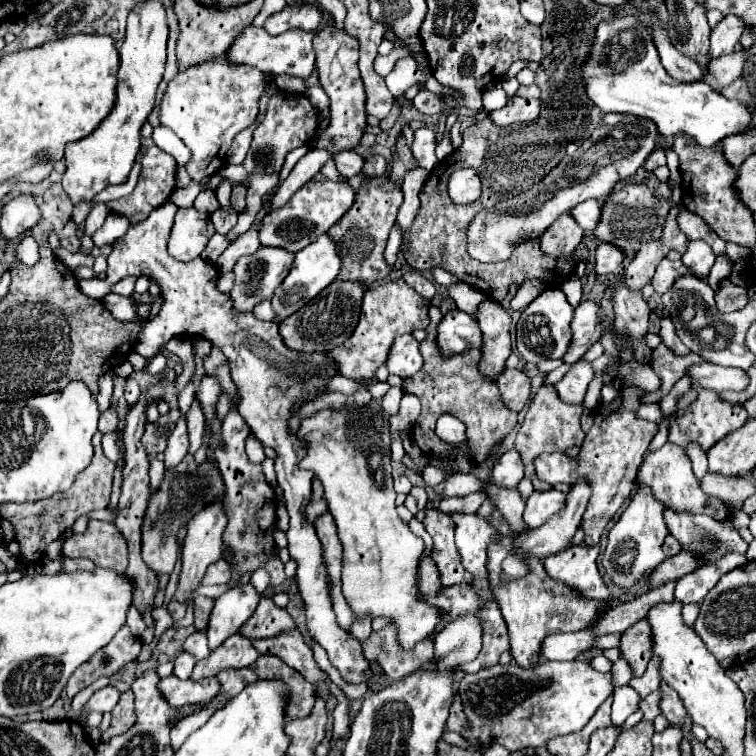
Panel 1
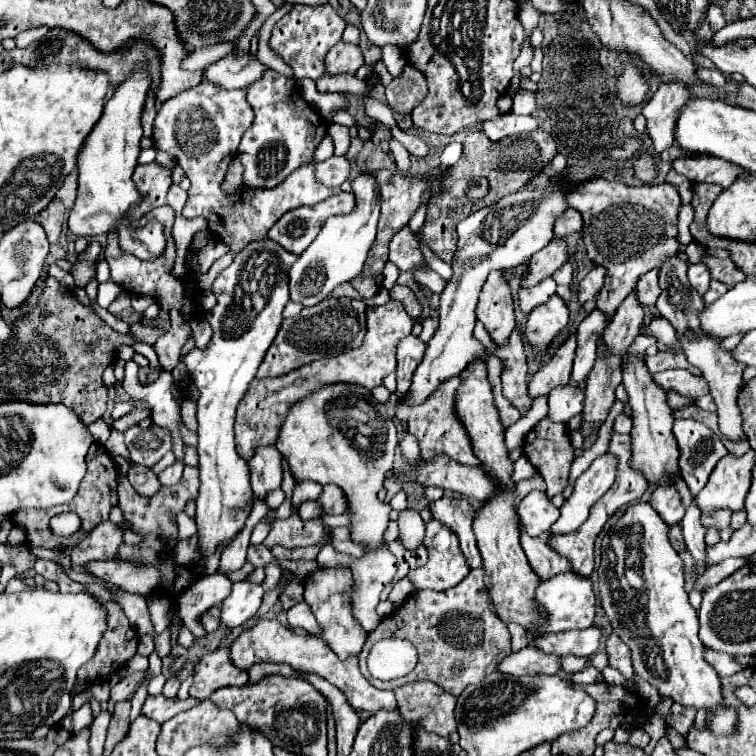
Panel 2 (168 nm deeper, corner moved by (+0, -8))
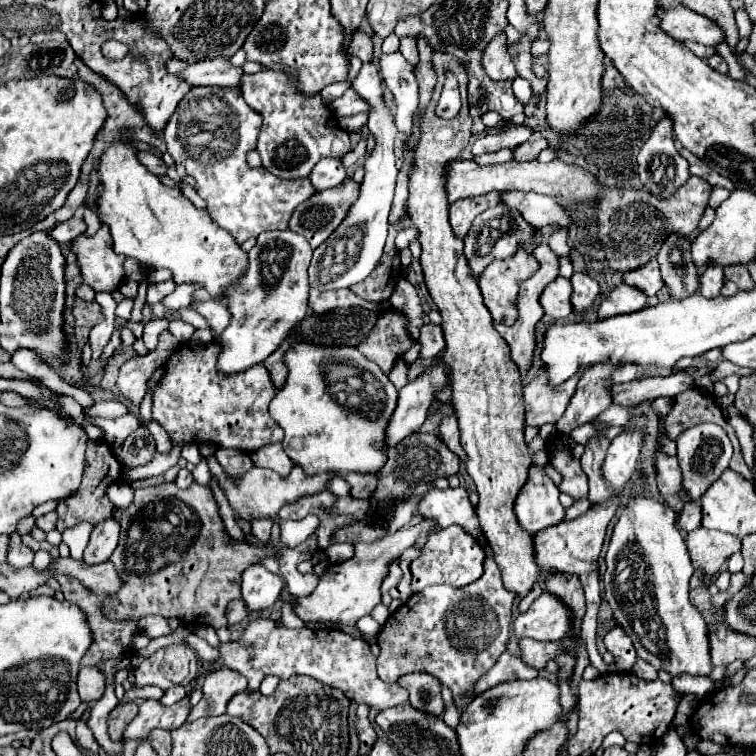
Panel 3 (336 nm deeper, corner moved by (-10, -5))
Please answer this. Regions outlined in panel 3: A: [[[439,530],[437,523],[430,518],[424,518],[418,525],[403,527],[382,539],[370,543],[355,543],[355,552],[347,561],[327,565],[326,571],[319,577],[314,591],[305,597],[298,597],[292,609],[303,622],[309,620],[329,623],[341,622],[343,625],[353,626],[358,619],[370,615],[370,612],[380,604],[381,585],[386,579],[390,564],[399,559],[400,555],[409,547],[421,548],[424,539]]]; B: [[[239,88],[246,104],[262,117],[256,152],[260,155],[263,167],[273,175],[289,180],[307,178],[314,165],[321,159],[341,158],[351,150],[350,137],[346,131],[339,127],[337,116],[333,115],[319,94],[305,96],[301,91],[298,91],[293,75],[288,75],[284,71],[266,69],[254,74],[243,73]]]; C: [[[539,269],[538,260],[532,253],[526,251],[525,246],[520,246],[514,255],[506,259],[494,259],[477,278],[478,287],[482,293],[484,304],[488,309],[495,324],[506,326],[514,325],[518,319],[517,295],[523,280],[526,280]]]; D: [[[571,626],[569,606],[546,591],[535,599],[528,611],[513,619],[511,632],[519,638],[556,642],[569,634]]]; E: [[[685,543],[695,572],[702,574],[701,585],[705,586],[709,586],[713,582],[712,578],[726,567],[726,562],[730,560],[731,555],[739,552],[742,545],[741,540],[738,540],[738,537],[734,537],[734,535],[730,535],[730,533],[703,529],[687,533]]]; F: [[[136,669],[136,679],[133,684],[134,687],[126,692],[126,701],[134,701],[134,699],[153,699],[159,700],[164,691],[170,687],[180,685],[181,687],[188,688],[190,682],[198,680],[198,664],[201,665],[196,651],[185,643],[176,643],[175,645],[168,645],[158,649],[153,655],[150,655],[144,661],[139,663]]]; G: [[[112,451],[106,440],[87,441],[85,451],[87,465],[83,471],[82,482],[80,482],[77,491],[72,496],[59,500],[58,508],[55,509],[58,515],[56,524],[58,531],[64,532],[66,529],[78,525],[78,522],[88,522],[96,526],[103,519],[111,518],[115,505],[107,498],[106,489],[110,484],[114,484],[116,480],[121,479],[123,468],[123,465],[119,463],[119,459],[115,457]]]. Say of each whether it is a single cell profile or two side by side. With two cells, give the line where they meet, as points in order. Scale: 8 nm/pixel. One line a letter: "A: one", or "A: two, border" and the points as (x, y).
A: one
B: one
C: one
D: one
E: one
F: two, border (134, 686), (151, 684), (163, 691)
G: one

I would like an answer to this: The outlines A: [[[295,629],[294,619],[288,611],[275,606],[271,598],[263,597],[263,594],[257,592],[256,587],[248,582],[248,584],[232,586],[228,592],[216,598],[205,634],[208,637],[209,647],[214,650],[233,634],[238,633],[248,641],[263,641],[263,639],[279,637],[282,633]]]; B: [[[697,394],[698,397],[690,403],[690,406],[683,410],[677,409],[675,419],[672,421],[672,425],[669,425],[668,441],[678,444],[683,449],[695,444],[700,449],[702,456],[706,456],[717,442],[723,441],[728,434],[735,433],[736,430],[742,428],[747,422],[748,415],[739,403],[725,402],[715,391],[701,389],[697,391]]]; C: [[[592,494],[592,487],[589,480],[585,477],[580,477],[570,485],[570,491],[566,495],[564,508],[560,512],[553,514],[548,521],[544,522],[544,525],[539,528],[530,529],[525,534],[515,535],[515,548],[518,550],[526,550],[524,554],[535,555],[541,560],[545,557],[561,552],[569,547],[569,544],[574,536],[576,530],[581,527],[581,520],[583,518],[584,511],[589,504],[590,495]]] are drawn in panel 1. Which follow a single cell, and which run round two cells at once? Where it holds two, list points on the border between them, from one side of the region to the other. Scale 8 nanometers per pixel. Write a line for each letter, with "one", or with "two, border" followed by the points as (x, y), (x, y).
A: two, border (262, 596), (251, 614), (238, 632)
B: one
C: one

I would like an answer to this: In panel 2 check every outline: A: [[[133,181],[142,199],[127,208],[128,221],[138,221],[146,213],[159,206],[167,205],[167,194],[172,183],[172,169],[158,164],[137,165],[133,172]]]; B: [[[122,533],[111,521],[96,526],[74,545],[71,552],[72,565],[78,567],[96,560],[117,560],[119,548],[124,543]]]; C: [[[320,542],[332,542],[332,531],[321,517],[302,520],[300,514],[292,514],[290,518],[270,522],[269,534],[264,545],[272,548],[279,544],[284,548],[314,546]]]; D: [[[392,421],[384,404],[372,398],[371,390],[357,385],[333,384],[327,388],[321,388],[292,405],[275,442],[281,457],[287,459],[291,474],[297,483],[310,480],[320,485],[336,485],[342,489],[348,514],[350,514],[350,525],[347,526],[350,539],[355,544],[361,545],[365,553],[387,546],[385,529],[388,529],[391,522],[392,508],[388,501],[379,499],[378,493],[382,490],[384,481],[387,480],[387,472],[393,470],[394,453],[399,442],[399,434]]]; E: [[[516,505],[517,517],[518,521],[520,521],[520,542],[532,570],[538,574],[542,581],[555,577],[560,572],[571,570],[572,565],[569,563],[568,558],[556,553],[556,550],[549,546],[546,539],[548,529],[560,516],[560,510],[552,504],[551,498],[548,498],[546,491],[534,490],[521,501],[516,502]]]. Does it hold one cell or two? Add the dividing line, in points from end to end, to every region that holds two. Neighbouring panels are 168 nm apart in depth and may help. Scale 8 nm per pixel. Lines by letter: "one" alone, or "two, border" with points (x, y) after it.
A: one
B: one
C: one
D: one
E: two, border (520, 524), (533, 536), (545, 535)

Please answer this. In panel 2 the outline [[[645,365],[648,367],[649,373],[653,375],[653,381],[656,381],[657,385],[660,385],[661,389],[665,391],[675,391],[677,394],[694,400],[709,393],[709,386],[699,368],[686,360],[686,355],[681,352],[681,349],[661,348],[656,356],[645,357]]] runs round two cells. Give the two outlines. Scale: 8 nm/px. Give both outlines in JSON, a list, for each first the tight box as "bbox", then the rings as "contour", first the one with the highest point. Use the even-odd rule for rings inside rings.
[{"bbox":[645,348,701,375],"contour":[[[661,348],[656,356],[645,357],[645,365],[652,375],[670,369],[686,369],[694,375],[701,375],[699,368],[686,360],[686,355],[681,352],[681,349]]]},{"bbox":[653,369,709,398],"contour":[[[670,369],[653,375],[653,381],[665,391],[675,391],[689,398],[700,398],[709,393],[709,386],[702,375],[694,375],[686,369]]]}]

